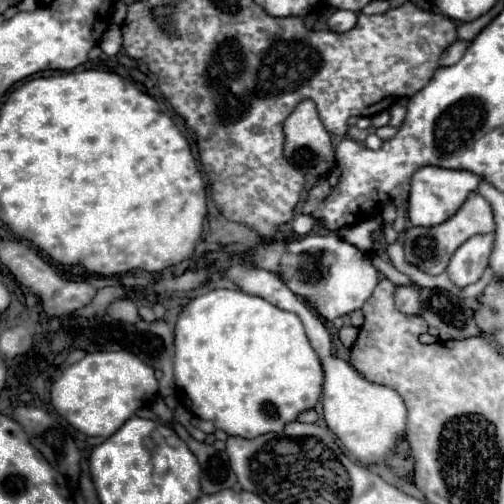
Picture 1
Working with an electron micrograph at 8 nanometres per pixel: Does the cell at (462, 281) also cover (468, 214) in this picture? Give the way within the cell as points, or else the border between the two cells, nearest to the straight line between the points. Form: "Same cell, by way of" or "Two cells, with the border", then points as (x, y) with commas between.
Two cells, with the border (446, 272), (451, 257), (467, 239), (470, 239), (473, 235), (495, 232)

